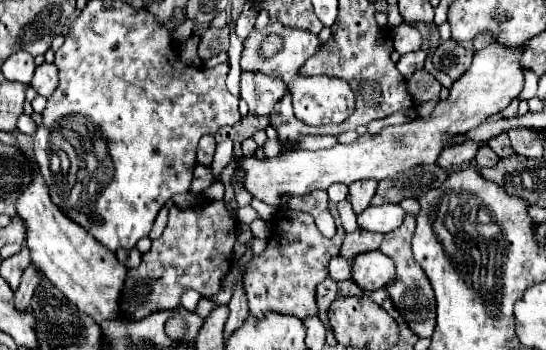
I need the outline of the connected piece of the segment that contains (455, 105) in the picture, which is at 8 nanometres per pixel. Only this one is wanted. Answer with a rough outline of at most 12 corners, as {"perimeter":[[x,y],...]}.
{"perimeter":[[476,50],[428,118],[348,146],[242,156],[266,204],[434,164],[522,92],[524,50]]}

